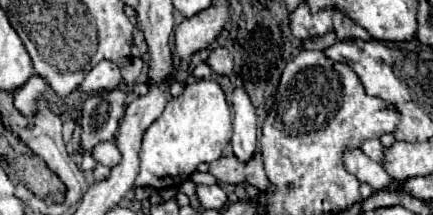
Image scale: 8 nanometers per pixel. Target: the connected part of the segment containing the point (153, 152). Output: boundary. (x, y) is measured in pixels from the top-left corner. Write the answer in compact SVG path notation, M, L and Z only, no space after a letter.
M197 79L195 83L187 85L179 97L167 103L161 117L145 131L139 151L141 169L135 185L153 189L179 187L179 183L195 173L199 163L213 163L223 157L231 137L233 121L223 89L217 81Z

